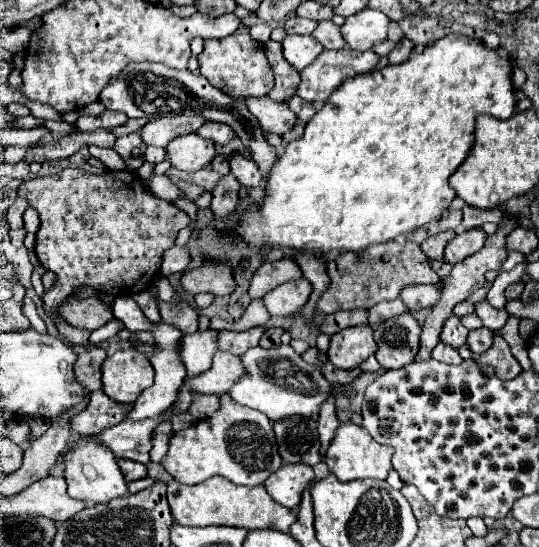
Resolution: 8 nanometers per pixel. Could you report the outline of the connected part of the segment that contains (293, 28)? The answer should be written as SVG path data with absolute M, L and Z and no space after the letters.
M291 16L285 22L287 34L311 34L315 30L315 26L317 26L315 20L307 20L307 18L299 18L299 16Z

